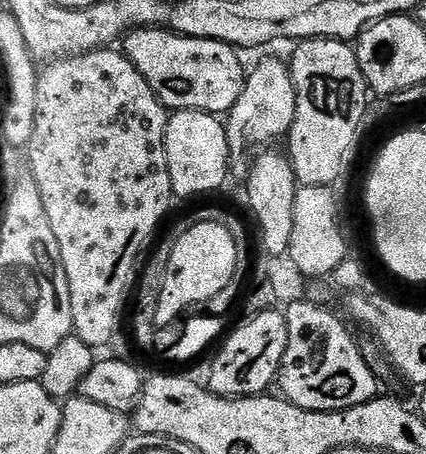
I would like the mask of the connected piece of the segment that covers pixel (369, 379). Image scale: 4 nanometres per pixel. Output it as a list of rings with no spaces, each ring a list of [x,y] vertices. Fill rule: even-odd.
[[[306,300],[285,307],[288,346],[279,372],[281,395],[309,412],[338,412],[375,399],[380,382],[364,362],[361,345],[330,311]]]

